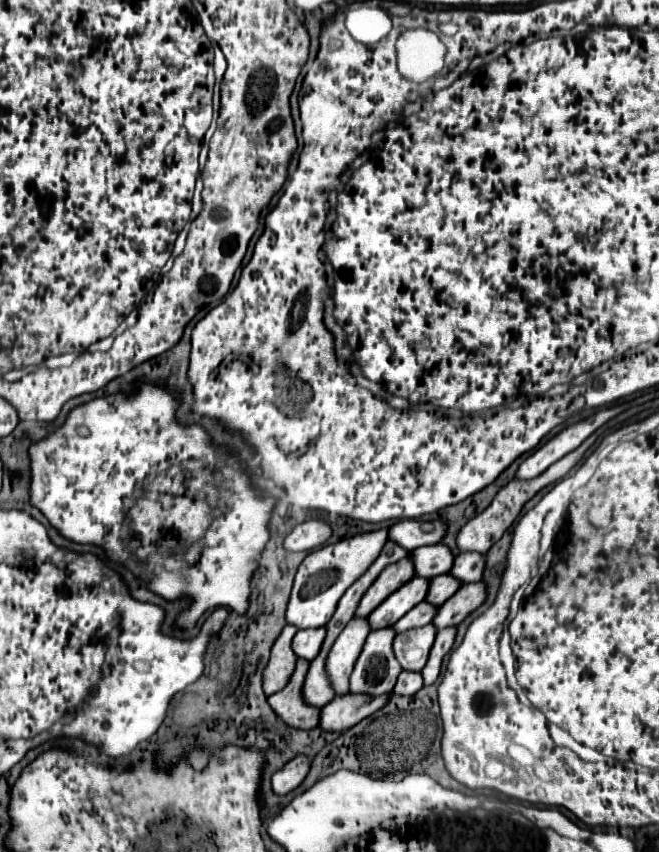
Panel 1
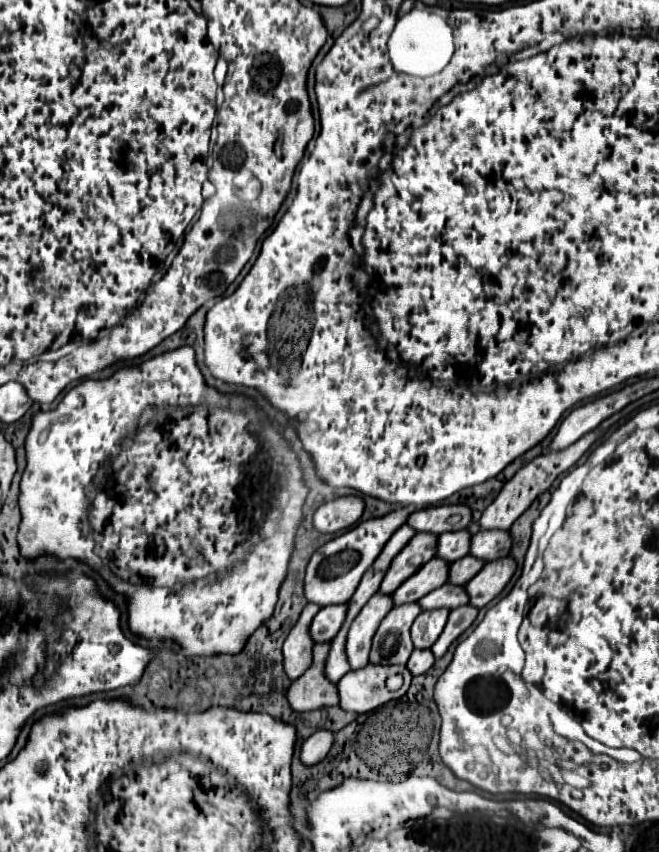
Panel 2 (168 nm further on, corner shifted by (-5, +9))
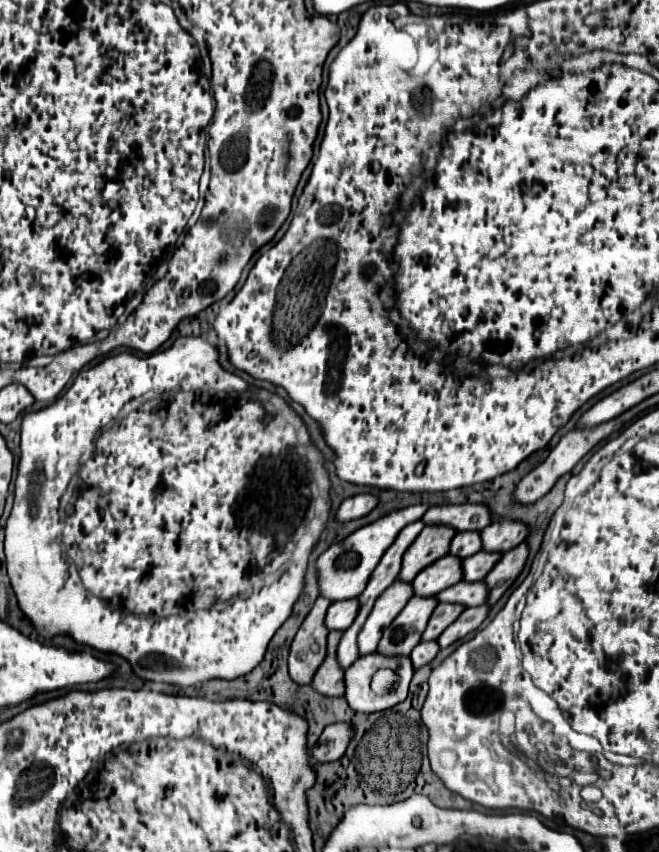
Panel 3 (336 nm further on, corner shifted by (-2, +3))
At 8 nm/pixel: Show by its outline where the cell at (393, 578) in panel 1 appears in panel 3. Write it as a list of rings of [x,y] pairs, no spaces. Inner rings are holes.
[[[423,528],[421,534],[415,538],[415,542],[407,548],[403,556],[403,566],[397,580],[413,582],[413,578],[423,568],[427,568],[429,564],[445,556],[451,536],[455,536],[451,528]]]

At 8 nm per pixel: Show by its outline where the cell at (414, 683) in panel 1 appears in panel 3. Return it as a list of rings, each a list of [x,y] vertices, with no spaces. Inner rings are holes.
[[[433,640],[433,642],[419,642],[419,644],[413,648],[413,652],[411,652],[413,668],[419,670],[421,666],[429,664],[429,662],[435,658],[437,652],[439,652],[439,646],[437,646],[435,640]]]

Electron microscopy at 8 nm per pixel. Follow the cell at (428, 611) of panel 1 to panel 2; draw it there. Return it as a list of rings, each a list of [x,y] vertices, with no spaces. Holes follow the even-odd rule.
[[[444,584],[436,590],[432,590],[430,594],[426,594],[422,600],[420,600],[420,606],[424,610],[434,610],[434,608],[458,608],[458,606],[464,606],[468,604],[468,592],[464,586],[450,586],[450,584]]]

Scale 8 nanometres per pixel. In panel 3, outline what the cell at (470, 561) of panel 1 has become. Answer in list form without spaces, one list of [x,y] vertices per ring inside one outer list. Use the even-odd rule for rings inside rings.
[[[501,520],[495,524],[489,524],[487,528],[481,530],[481,542],[483,542],[483,552],[499,552],[505,554],[519,546],[527,538],[529,528],[521,522],[511,522],[511,520]]]

